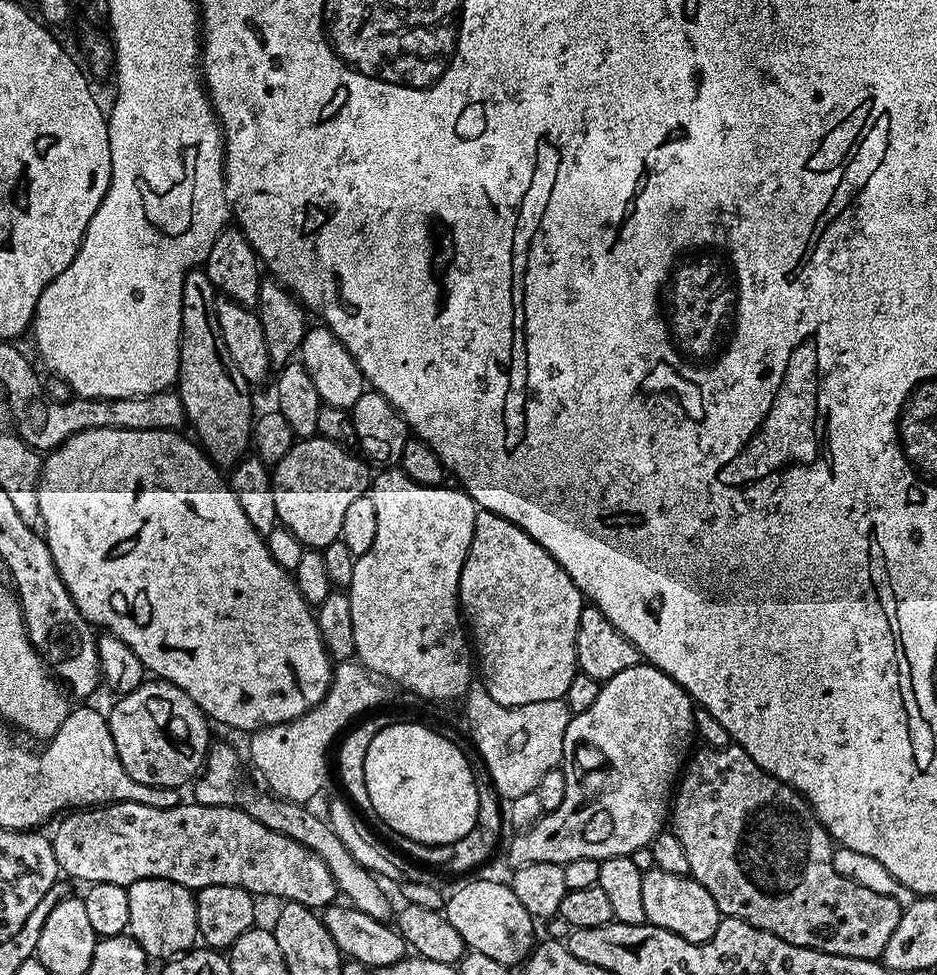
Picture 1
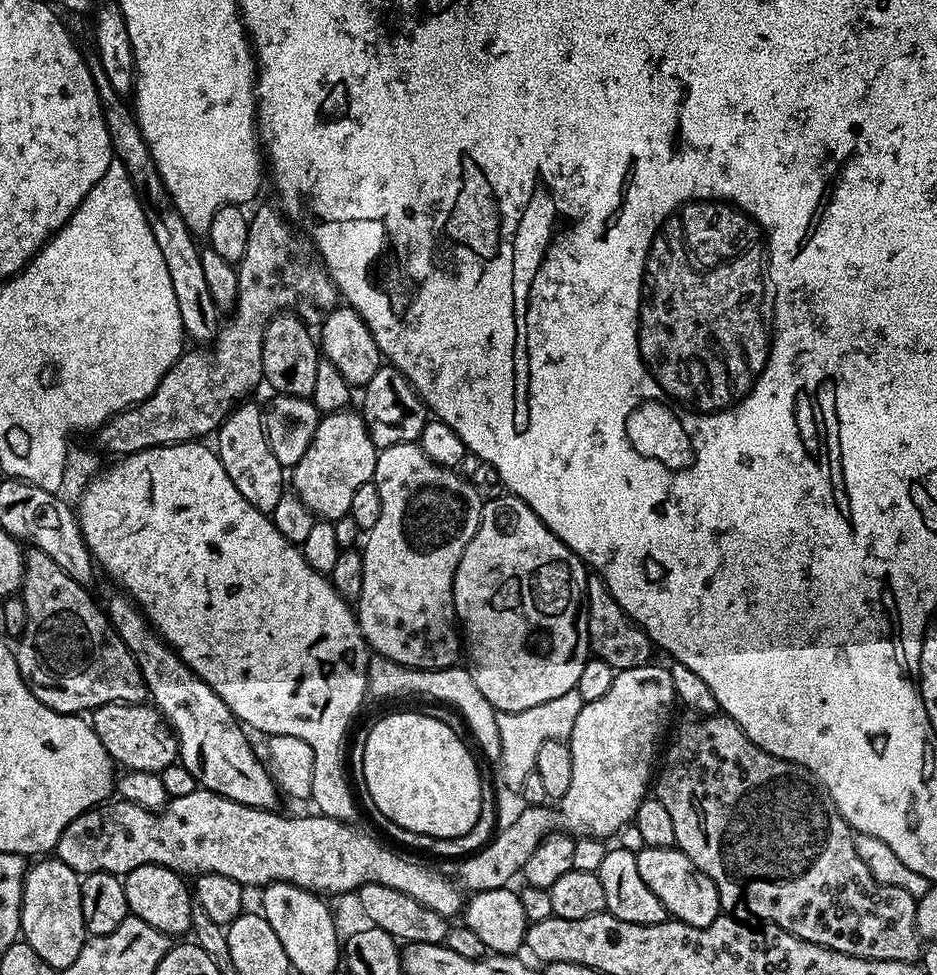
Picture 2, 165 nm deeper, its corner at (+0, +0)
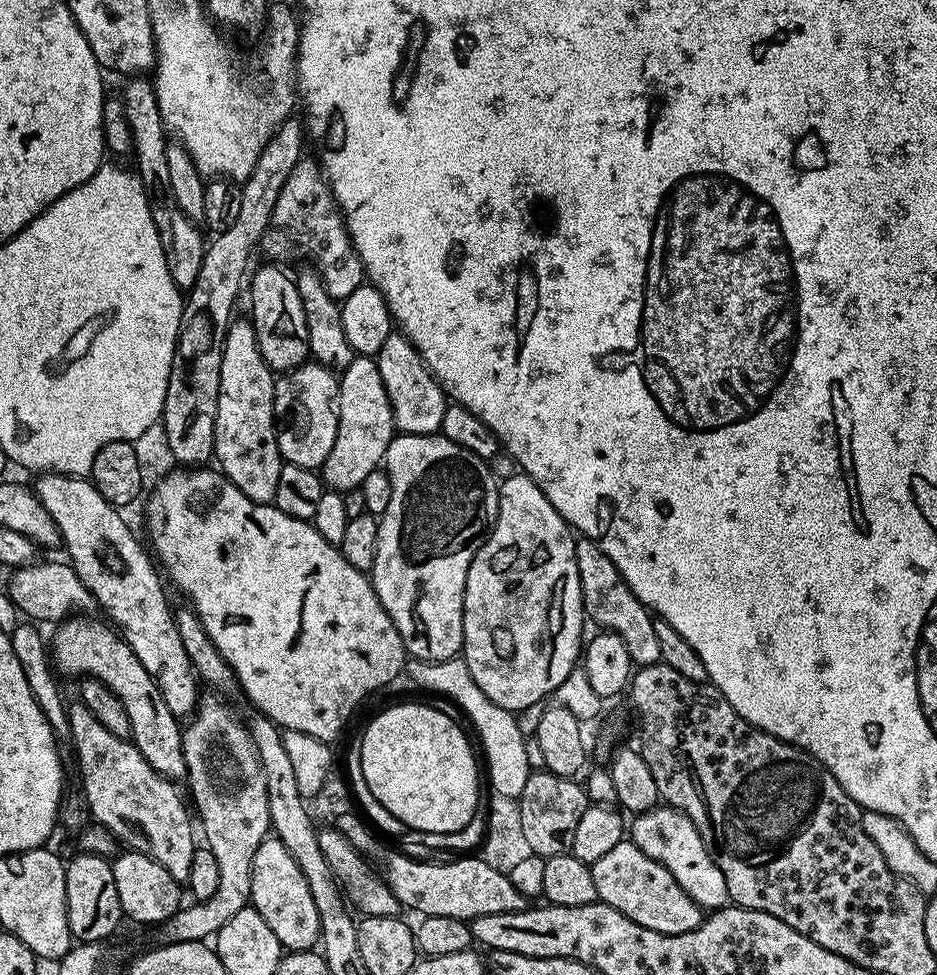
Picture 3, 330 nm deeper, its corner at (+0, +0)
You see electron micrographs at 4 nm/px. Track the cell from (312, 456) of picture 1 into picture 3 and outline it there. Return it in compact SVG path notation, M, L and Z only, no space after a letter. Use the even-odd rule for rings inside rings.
M356 356L344 372L339 373L340 399L336 402L338 414L338 438L334 438L334 447L330 450L330 458L326 458L322 469L322 479L333 492L349 492L366 482L366 474L370 474L384 463L384 455L398 429L392 417L390 398L386 398L386 386L382 382L382 374L378 374L378 366L371 356Z

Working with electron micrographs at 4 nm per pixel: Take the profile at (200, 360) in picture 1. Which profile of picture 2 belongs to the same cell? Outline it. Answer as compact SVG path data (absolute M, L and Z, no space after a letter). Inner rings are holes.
M95 54L89 55L87 62L90 78L94 78L94 86L98 90L115 159L120 160L122 166L126 166L126 174L134 186L136 196L140 199L140 205L144 207L148 225L158 242L158 250L162 250L166 270L170 270L170 282L174 282L174 298L178 298L178 310L182 314L185 333L191 339L193 336L196 340L211 342L216 338L222 316L216 311L214 298L210 298L206 278L202 275L200 248L192 241L192 232L184 221L185 213L173 204L172 196L166 190L158 166L154 162L154 154L150 154L150 146L146 146L146 138L142 138L142 130L138 126L136 113L130 107L129 101L117 94L114 86L110 86L102 70L102 62L98 62Z

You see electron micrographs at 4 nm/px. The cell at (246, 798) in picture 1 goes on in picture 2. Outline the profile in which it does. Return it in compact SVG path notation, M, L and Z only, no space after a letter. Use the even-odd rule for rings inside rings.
M119 595L110 597L108 604L106 603L108 621L114 625L116 633L120 635L122 642L126 642L130 654L138 662L151 703L164 715L175 732L180 747L179 763L190 770L190 774L194 774L199 787L230 798L242 806L275 809L278 789L274 778L265 761L256 757L256 752L248 741L249 733L236 719L236 715L158 635L131 596Z

